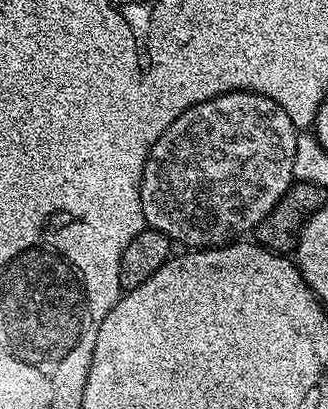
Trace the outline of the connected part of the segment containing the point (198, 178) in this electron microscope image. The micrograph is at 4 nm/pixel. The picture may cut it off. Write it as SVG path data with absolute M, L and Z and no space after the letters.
M227 92L186 110L165 130L162 138L158 138L158 142L154 142L154 146L146 158L144 177L140 183L142 214L144 215L145 225L166 234L177 245L184 244L180 246L187 246L192 250L218 248L222 244L231 244L237 238L243 237L240 236L243 232L251 233L256 224L262 222L262 218L266 218L266 214L270 214L274 202L278 202L278 198L282 198L284 191L294 183L292 171L294 170L297 135L298 130L290 122L286 110L282 110L282 106L278 106L278 102L274 102L257 92Z

